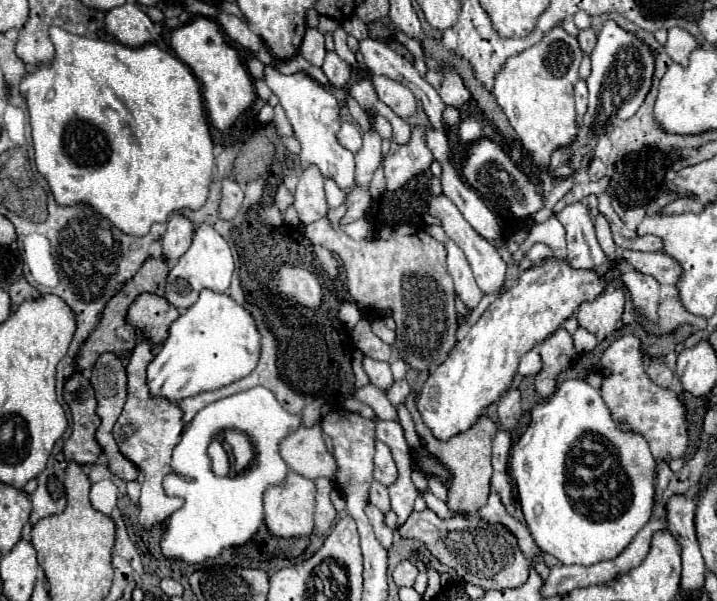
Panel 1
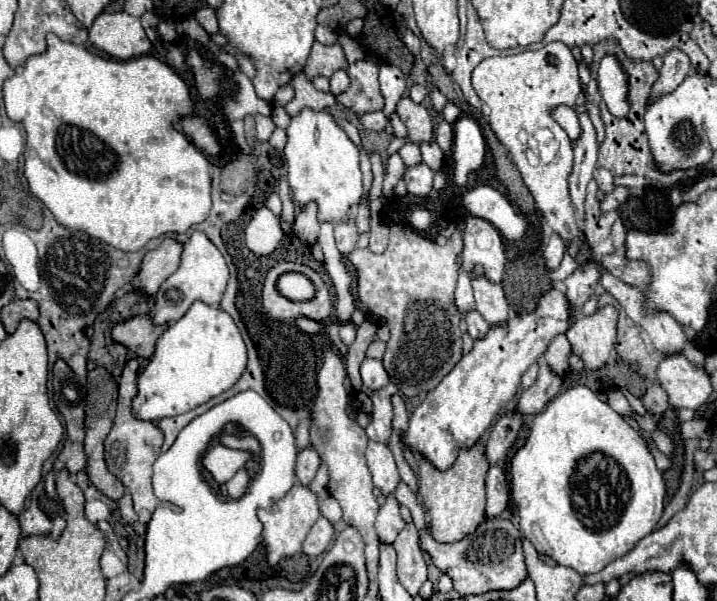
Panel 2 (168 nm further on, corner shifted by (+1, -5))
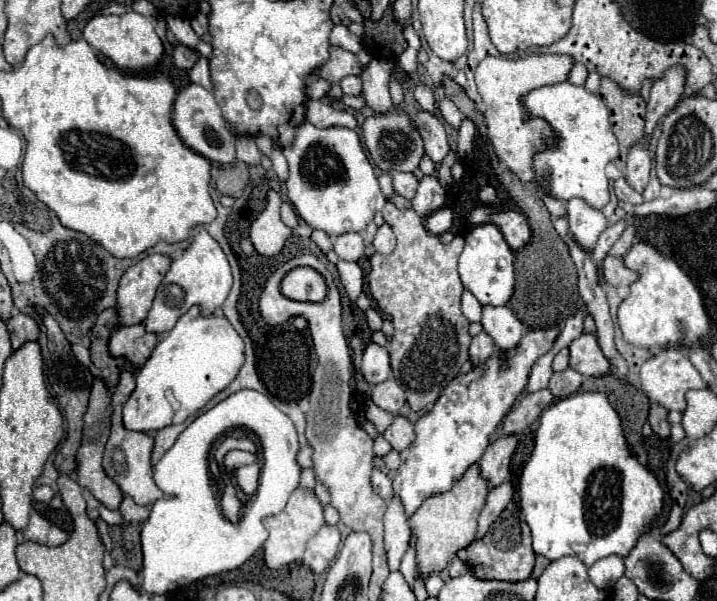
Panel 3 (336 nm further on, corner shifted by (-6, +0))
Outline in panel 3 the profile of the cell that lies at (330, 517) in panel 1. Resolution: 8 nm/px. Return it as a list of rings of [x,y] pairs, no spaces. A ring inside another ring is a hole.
[[[324,525],[308,541],[308,547],[306,547],[304,557],[302,557],[302,565],[310,567],[310,571],[314,575],[320,575],[334,561],[334,557],[338,553],[338,545],[340,545],[340,533],[338,533],[338,529]]]

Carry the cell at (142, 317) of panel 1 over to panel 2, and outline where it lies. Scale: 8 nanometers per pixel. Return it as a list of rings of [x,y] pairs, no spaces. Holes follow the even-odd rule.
[[[133,316],[125,322],[115,324],[111,336],[119,344],[125,344],[129,350],[133,350],[139,358],[149,358],[165,328],[167,324],[153,324],[151,316]]]

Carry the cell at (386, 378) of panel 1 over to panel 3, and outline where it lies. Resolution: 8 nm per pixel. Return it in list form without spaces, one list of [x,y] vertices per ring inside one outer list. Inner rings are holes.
[[[370,341],[362,353],[362,373],[370,385],[378,385],[390,377],[388,349]]]

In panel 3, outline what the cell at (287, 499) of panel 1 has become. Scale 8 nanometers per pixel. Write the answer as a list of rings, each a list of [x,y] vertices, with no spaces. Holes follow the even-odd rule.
[[[296,489],[284,511],[280,515],[274,515],[274,517],[268,517],[264,519],[264,527],[268,529],[270,537],[266,539],[264,543],[264,563],[270,567],[270,569],[280,569],[284,565],[290,565],[298,559],[302,559],[304,555],[304,547],[306,543],[316,535],[316,531],[324,525],[324,517],[322,517],[322,505],[318,503],[316,495],[312,491],[304,491],[304,489]]]

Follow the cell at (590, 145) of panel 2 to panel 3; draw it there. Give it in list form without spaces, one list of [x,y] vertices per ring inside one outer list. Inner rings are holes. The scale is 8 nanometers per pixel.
[[[570,199],[566,203],[566,219],[572,239],[584,251],[592,251],[598,235],[608,227],[606,217],[600,211],[592,211],[592,207],[588,207],[582,199]]]

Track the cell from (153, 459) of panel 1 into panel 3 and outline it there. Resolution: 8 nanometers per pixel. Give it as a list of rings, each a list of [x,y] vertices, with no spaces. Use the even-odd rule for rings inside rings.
[[[124,371],[120,375],[120,383],[112,395],[112,429],[110,429],[110,437],[104,449],[104,473],[120,487],[120,491],[128,497],[134,499],[134,503],[138,505],[148,505],[158,501],[160,497],[164,497],[164,493],[156,487],[154,479],[152,479],[152,465],[150,465],[150,455],[152,455],[152,435],[148,433],[136,433],[136,431],[124,431],[122,425],[122,405],[126,403],[128,395],[134,391],[136,383],[134,383],[134,375],[130,371]]]

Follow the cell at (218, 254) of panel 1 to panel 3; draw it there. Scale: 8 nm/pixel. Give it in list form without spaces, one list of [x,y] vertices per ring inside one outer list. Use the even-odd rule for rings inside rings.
[[[196,227],[192,245],[178,259],[172,261],[168,273],[164,275],[164,279],[156,291],[156,299],[152,303],[152,309],[150,309],[148,317],[144,319],[144,329],[148,333],[156,333],[156,335],[166,333],[176,325],[176,321],[192,305],[198,305],[202,315],[212,315],[228,297],[230,287],[232,287],[232,271],[230,271],[224,251],[208,235],[208,231],[204,227]]]

